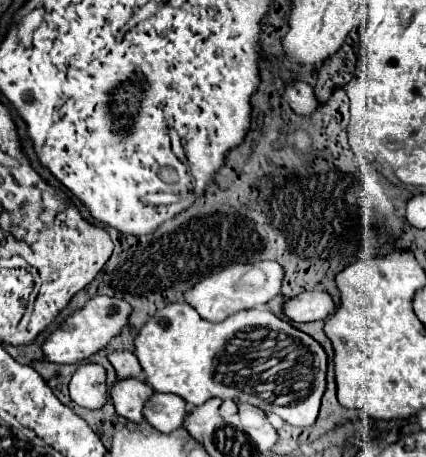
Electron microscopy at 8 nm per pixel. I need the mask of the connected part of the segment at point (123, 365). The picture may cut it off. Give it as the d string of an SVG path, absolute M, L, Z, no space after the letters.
M111 352L107 354L107 360L115 368L117 378L131 378L131 376L141 374L141 366L133 352Z

